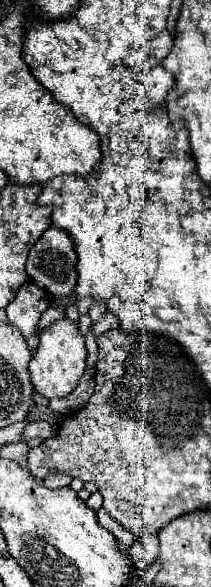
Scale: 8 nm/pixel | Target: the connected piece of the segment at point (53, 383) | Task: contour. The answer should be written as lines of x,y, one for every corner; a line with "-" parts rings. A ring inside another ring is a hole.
61,318
57,322
53,322
51,326
43,328
43,332
39,336
39,348
29,362
31,382
33,382
35,390
47,398
67,396
77,386
77,382
81,380
81,376
85,372
85,358
87,358
85,338
79,332
77,322
71,322
69,318

